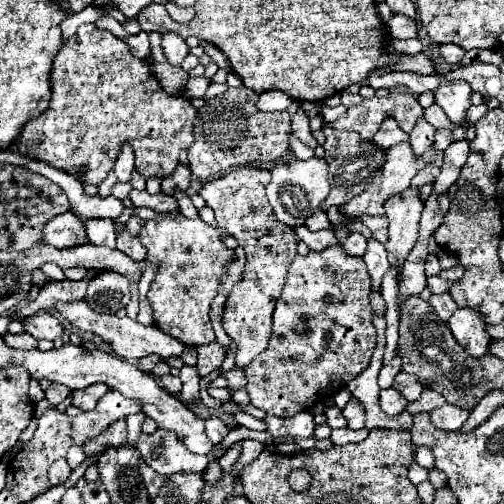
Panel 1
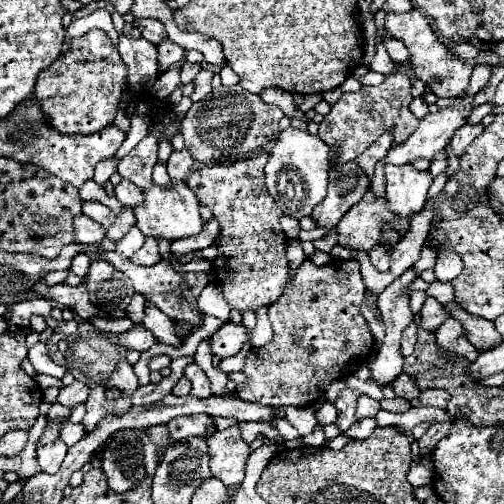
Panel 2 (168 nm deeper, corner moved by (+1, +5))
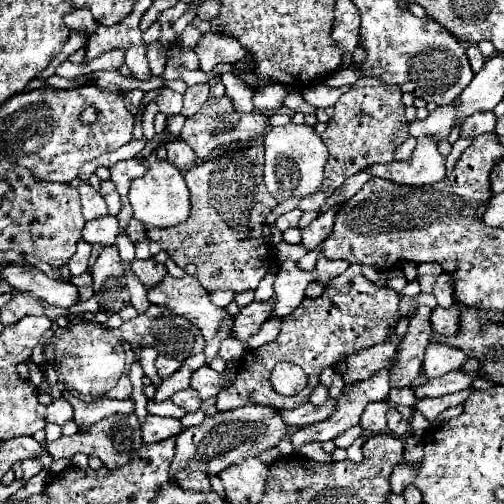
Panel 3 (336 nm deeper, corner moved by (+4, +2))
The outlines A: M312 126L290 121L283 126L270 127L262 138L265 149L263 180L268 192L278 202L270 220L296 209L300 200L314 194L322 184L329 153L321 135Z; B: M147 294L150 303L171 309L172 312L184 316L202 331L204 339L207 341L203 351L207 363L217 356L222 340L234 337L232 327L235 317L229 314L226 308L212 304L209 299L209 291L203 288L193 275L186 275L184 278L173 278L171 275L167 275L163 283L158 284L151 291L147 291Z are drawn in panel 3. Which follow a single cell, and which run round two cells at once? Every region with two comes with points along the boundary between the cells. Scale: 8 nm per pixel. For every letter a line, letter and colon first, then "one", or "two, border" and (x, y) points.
A: one
B: one

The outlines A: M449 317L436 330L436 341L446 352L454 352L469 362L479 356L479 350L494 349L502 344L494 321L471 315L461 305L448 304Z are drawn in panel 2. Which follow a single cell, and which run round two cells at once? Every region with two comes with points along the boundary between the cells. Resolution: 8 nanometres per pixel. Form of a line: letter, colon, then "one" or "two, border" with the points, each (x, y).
A: two, border (449, 316), (452, 316), (460, 323), (468, 340), (480, 349)

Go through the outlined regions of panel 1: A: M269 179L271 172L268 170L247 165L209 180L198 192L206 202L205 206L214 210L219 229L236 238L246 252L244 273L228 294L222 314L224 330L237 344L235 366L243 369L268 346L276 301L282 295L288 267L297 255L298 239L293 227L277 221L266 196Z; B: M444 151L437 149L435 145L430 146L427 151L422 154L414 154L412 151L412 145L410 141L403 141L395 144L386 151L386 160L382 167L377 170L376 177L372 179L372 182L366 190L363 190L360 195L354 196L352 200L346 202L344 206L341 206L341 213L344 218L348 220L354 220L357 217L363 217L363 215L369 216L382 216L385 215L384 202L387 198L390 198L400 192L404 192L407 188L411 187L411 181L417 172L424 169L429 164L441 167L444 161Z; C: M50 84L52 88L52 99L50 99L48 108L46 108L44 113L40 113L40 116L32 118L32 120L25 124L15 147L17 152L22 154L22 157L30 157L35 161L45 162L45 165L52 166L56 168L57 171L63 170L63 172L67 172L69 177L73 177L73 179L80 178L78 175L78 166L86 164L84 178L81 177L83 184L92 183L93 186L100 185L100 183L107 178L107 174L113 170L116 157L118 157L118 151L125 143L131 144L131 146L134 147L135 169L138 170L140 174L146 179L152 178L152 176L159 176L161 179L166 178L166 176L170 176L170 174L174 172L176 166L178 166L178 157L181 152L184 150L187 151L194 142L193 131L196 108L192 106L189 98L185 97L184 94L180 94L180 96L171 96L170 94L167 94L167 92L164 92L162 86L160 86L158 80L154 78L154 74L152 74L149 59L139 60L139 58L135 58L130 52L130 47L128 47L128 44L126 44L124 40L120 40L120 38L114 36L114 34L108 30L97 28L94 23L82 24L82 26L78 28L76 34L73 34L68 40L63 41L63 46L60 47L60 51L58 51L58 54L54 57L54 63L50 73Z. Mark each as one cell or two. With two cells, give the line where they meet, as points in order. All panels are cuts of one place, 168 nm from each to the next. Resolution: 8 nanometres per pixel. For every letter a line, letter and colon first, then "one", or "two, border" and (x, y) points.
A: one
B: one
C: one

